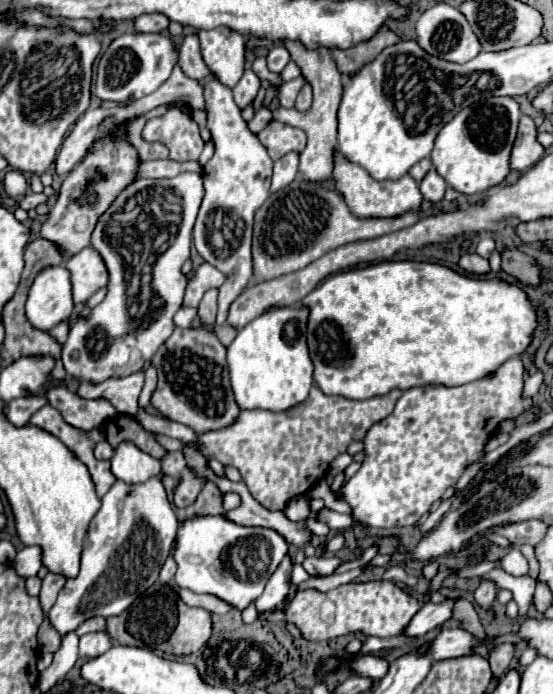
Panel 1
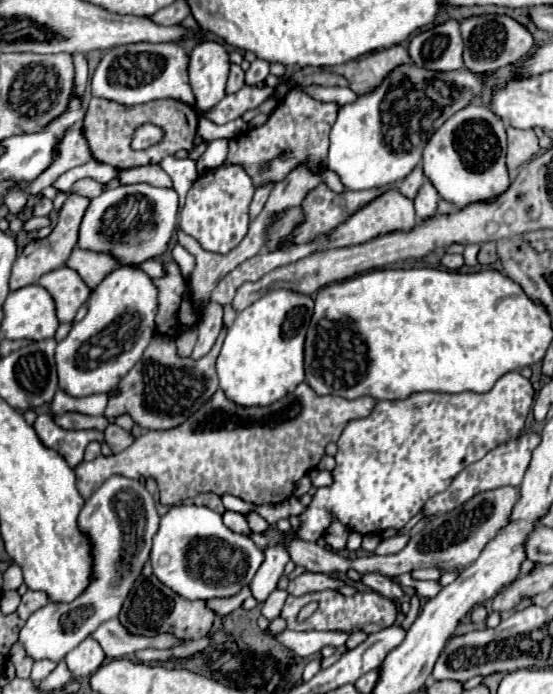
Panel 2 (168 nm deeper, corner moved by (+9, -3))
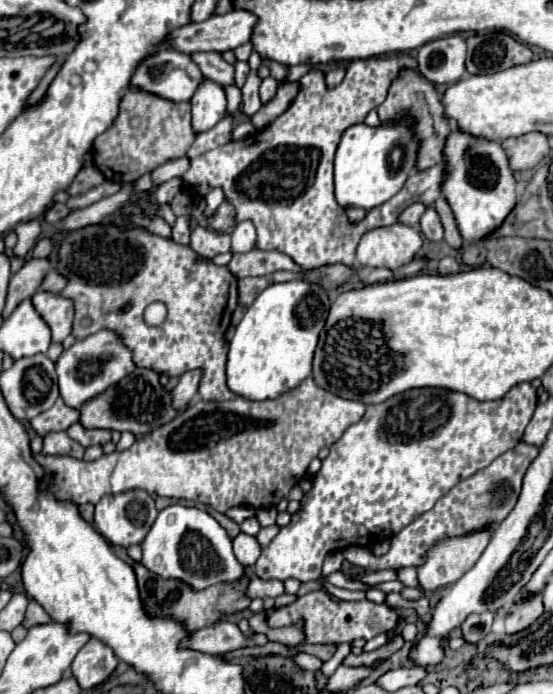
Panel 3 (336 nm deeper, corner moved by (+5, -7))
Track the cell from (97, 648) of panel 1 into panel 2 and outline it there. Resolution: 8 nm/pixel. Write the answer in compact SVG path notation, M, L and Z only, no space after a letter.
M85 638L79 646L75 646L67 656L67 668L71 670L71 674L77 676L89 676L93 674L105 660L105 654L99 646L99 642L95 642L93 638Z

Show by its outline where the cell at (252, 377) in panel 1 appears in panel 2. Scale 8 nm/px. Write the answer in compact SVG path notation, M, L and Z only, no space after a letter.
M269 290L255 304L239 312L235 324L225 336L223 348L217 358L217 374L219 386L225 396L237 406L271 406L283 396L291 394L305 378L303 374L303 342L305 332L313 314L313 298L305 294L295 294L291 290Z

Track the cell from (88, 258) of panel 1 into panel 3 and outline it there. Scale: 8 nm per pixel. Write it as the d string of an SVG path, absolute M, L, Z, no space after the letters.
M37 292L31 298L35 310L45 320L51 330L51 342L63 342L71 334L73 326L73 302L69 298L59 298L51 292Z

